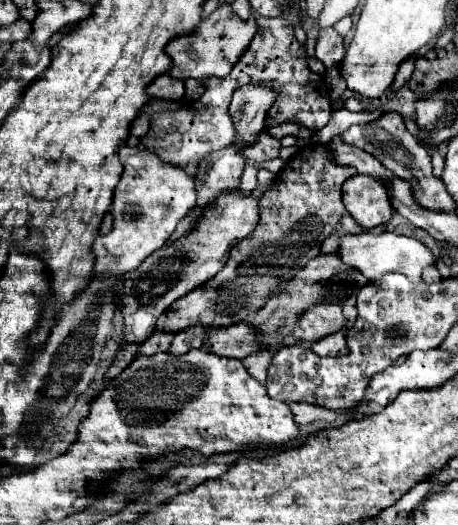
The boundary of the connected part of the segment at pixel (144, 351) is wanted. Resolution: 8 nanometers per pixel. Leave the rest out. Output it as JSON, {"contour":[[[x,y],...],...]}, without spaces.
{"contour":[[[160,327],[156,329],[156,333],[152,335],[152,337],[148,337],[142,345],[140,345],[140,349],[138,349],[138,355],[154,355],[154,353],[158,353],[158,351],[166,351],[168,349],[168,345],[170,345],[170,341],[172,341],[172,333],[166,333],[166,331],[162,331]]]}

